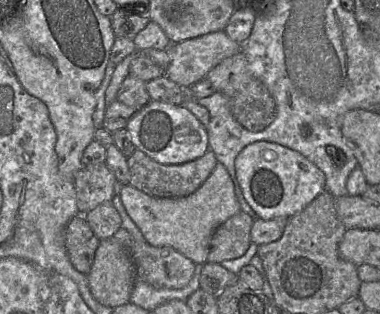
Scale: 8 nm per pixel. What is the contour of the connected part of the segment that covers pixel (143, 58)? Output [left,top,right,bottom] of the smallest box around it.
[129,48,170,82]

